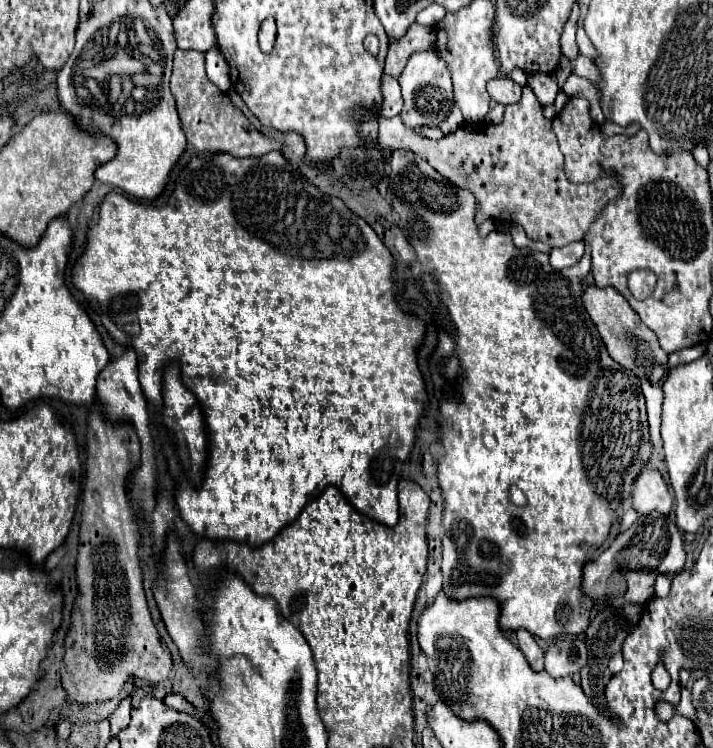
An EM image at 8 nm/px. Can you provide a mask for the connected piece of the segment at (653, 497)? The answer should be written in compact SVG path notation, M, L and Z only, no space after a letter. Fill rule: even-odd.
M643 470L633 484L633 506L639 514L661 512L669 514L673 508L673 496L667 490L663 476L657 470Z

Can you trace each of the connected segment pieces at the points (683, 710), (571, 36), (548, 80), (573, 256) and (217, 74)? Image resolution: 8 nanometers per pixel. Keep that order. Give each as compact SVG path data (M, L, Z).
M681 688L681 702L677 706L677 712L685 718L689 718L695 726L697 726L697 714L695 714L695 706L693 706L693 700L691 700L691 692L687 688Z
M575 2L573 10L571 10L571 16L565 24L565 30L563 30L563 36L561 36L561 52L563 56L567 58L575 58L577 56L577 42L575 42L575 32L577 32L577 18L579 18L579 4Z
M533 74L533 76L529 76L527 84L535 92L537 100L543 104L553 104L555 96L561 92L555 74Z
M575 242L575 244L569 244L567 248L553 248L551 250L551 266L555 270L561 270L561 268L567 268L567 266L573 266L577 264L585 254L585 246L583 242Z
M211 48L207 54L207 76L209 80L219 88L219 90L229 90L231 88L231 82L229 82L229 68L227 68L227 62L221 58L221 50L217 48Z

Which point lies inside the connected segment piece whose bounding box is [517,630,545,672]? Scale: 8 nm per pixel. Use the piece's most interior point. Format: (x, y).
(527, 645)

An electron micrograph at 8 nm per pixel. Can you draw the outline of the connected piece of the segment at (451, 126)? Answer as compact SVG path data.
M453 110L451 114L448 114L447 118L439 126L440 130L445 134L451 134L457 130L457 128L463 125L463 117L460 110Z

